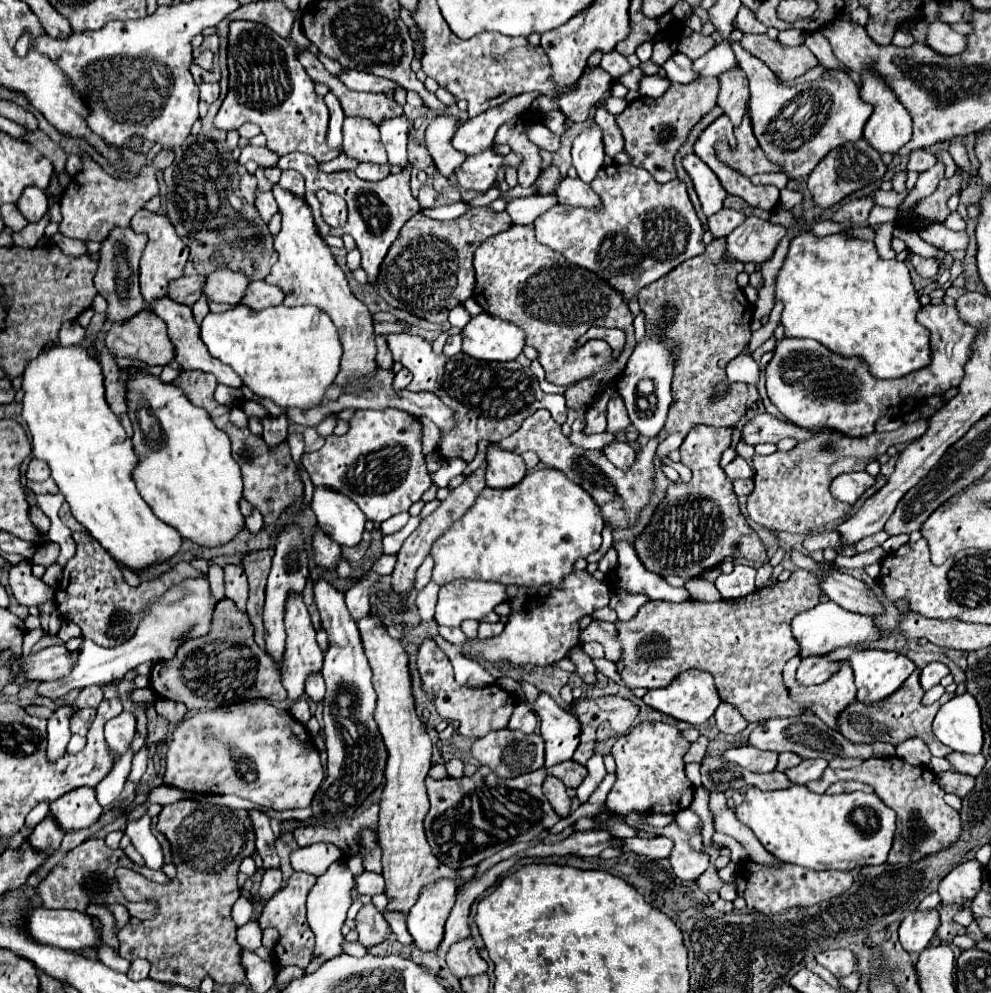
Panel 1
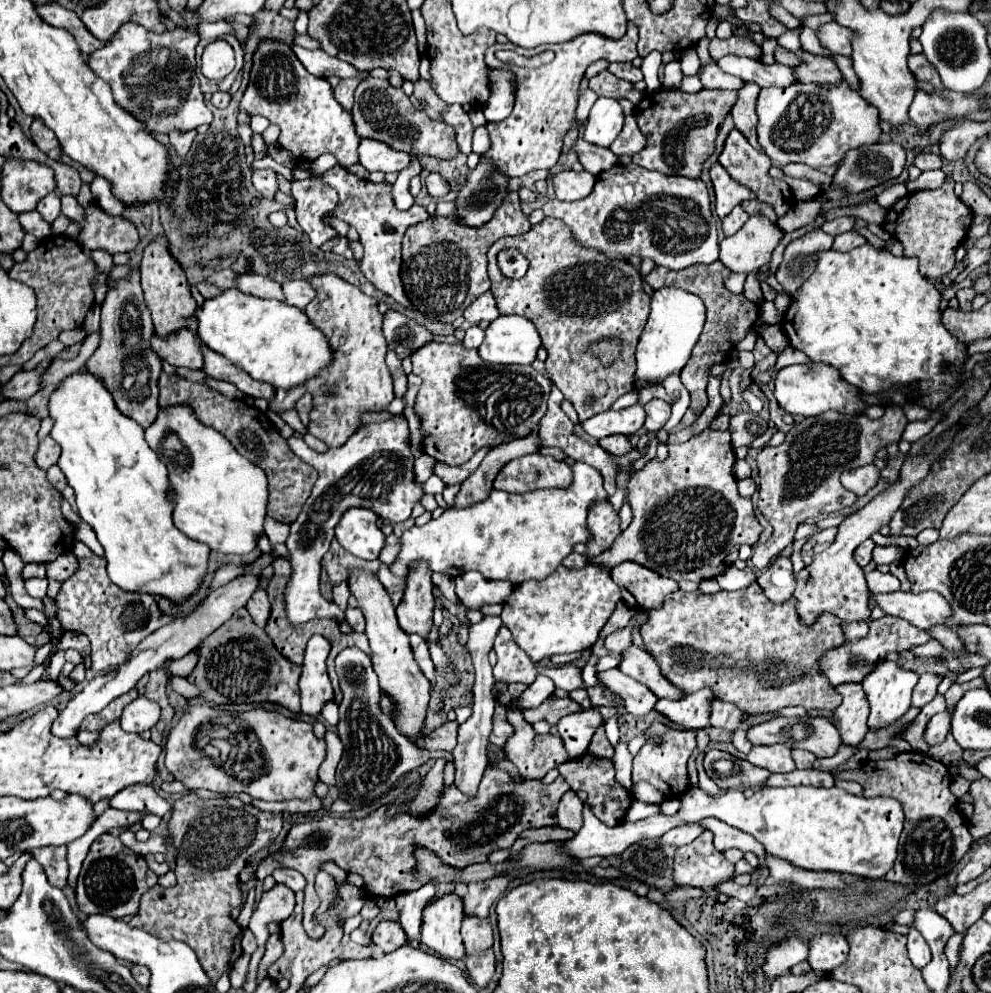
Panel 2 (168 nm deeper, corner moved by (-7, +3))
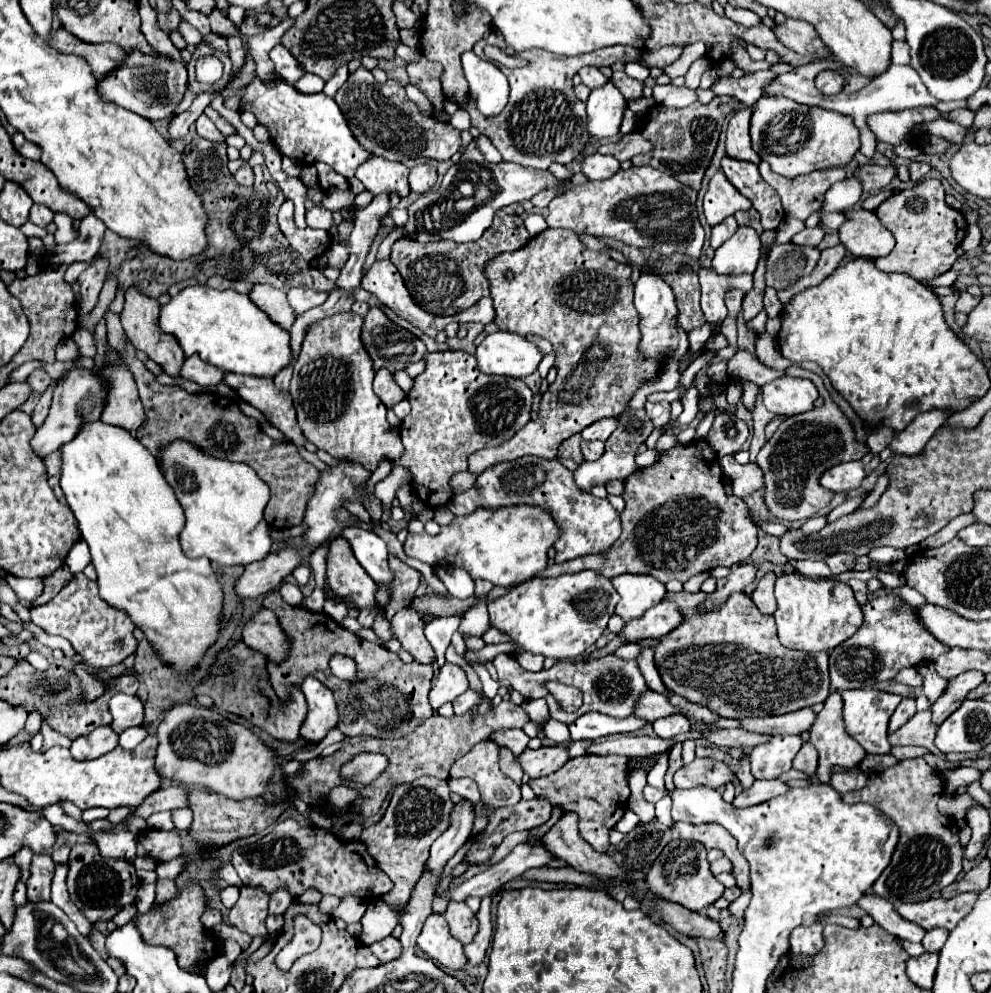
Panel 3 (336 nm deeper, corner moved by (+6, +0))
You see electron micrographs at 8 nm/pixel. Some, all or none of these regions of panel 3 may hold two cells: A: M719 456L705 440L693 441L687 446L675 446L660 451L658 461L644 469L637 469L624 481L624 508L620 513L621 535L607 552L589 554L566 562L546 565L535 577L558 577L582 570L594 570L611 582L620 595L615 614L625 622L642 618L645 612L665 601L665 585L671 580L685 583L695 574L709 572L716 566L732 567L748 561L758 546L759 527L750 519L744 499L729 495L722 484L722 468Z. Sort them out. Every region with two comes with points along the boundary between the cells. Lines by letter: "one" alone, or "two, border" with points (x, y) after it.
A: two, border (611, 579), (615, 575), (621, 574), (649, 574), (665, 584)

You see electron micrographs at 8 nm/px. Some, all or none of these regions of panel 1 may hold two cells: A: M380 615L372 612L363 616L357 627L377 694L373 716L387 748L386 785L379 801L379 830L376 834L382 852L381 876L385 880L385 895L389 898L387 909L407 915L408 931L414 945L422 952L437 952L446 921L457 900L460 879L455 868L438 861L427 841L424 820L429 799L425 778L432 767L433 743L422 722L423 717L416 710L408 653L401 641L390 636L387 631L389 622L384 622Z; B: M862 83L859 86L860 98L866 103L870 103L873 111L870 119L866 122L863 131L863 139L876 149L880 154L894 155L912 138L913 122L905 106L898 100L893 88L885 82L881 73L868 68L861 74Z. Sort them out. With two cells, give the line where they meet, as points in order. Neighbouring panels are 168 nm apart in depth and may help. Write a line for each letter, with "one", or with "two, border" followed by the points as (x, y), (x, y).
A: two, border (457, 884), (447, 878), (429, 883), (419, 893), (407, 914)
B: one

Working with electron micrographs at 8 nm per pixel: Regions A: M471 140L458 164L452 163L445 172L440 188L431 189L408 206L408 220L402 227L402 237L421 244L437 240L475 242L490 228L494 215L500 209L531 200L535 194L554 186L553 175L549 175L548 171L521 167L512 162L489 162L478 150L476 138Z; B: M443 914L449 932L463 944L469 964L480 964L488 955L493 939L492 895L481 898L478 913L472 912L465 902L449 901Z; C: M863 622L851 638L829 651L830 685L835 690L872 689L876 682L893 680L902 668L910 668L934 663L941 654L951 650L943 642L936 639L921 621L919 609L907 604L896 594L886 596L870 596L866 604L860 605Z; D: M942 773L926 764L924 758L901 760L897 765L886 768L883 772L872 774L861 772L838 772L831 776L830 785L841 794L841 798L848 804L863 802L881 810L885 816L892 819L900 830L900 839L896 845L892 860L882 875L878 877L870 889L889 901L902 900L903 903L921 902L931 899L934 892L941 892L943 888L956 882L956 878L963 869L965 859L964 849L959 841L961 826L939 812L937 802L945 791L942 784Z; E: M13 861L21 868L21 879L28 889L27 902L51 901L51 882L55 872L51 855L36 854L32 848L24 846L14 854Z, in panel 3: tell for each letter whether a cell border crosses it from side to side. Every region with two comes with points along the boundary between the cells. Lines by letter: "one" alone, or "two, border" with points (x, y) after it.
A: one
B: two, border (476, 913), (477, 931), (472, 939), (463, 945)
C: one
D: two, border (870, 774), (865, 786), (841, 795)
E: two, border (35, 853), (30, 860), (26, 881)

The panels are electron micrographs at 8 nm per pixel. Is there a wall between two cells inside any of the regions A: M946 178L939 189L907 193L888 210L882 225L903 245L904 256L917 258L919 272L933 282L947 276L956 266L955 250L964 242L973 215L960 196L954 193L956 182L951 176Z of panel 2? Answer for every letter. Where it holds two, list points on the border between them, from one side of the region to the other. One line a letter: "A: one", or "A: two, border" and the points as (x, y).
A: one

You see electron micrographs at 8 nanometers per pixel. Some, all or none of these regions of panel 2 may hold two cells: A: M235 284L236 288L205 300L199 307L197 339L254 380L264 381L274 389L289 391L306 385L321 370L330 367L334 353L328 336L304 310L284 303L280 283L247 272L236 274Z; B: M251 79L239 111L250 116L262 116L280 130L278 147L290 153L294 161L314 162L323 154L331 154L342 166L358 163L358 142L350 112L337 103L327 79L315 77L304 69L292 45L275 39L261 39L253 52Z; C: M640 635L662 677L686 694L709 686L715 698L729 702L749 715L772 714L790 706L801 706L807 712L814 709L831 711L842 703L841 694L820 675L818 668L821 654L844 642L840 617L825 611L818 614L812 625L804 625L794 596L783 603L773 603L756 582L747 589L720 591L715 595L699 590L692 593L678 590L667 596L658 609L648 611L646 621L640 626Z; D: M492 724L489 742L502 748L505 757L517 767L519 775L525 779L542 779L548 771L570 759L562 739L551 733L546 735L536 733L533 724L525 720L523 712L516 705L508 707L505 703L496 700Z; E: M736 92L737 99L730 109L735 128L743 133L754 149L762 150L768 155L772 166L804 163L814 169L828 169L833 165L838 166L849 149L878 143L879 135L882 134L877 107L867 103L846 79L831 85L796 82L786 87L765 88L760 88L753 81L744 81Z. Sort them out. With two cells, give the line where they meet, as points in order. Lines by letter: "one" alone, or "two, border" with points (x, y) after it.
A: two, border (236, 288), (249, 295), (260, 298), (277, 298), (283, 301)
B: one
C: one
D: two, border (508, 707), (507, 720), (512, 726), (512, 732), (505, 739), (502, 748)
E: two, border (760, 88), (755, 99), (755, 114), (757, 117), (755, 132), (757, 142), (762, 149)

